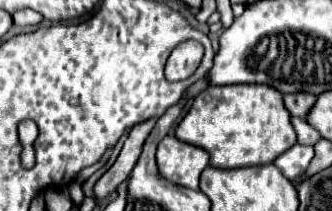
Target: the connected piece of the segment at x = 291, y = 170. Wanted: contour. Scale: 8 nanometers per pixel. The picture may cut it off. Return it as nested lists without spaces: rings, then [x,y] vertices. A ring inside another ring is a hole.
[[[296,143],[294,147],[290,147],[286,153],[282,153],[274,165],[290,179],[290,181],[296,181],[300,179],[306,171],[308,171],[308,165],[314,157],[314,147],[310,145],[300,145]]]

